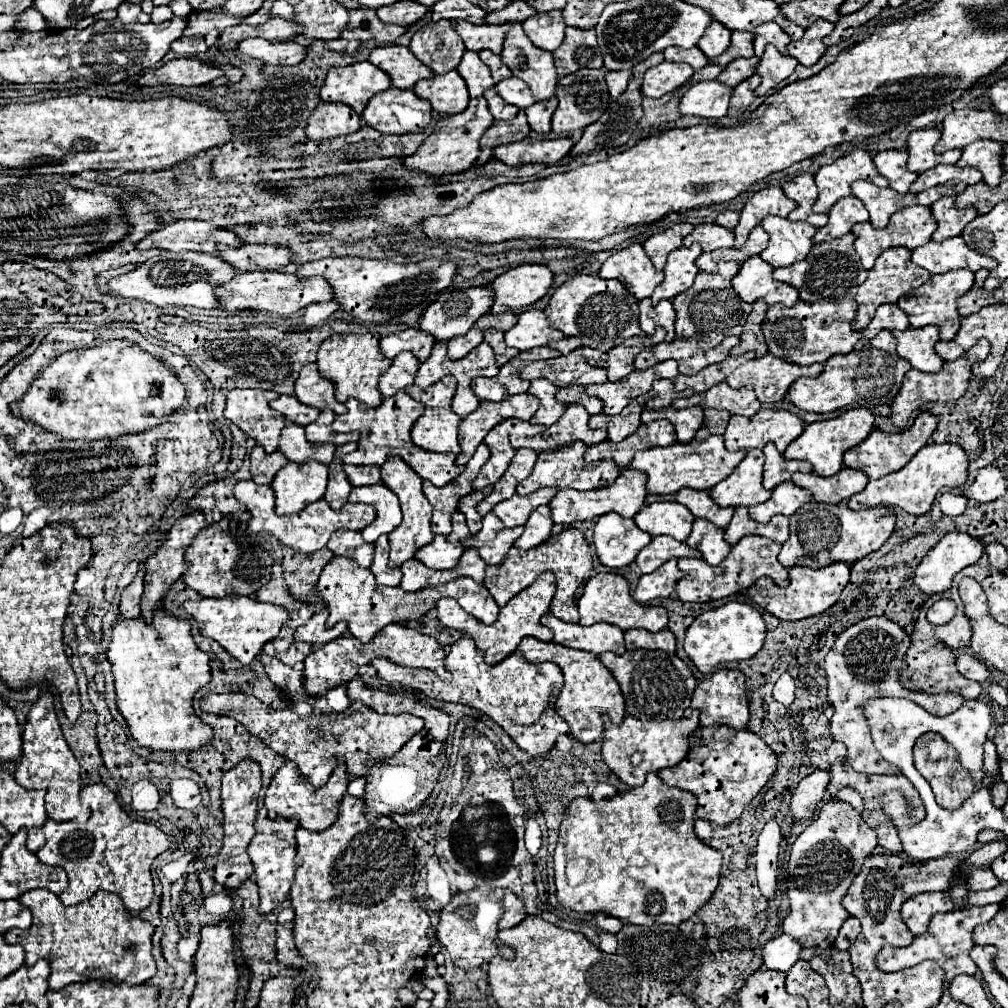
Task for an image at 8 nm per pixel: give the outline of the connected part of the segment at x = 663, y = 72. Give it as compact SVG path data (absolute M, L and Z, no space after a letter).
M661 62L655 68L649 68L645 72L645 80L641 84L643 96L649 98L661 98L667 92L673 92L681 84L685 84L693 76L693 68L687 64L675 64L675 62Z

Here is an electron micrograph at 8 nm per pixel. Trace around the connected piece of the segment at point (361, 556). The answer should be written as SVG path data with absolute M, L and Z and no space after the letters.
M337 530L331 534L327 548L335 554L335 556L345 556L351 560L357 560L361 566L369 566L371 564L371 554L373 554L373 544L363 542L359 532L353 530Z

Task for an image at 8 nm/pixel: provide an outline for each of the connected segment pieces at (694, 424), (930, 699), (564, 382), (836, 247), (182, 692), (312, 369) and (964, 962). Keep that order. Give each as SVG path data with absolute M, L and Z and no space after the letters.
M691 406L691 408L683 408L683 410L675 410L675 408L659 408L659 410L645 410L641 414L641 422L649 424L653 420L659 418L667 418L673 426L675 426L675 434L677 434L677 442L691 442L691 438L697 434L697 430L703 424L703 408L701 406Z
M871 616L865 620L859 620L857 624L843 630L835 644L831 646L827 658L825 658L825 672L827 672L827 684L829 684L829 702L835 708L835 714L831 718L831 736L837 742L843 742L847 746L847 758L851 766L857 772L865 774L895 774L899 768L891 766L881 758L877 748L873 746L871 732L867 726L867 718L863 716L863 706L867 706L869 700L893 696L893 698L907 698L923 706L929 714L947 716L955 712L959 706L963 706L965 698L961 694L951 692L939 692L929 694L923 690L907 690L901 680L901 666L905 662L905 652L911 646L911 636L895 622L879 616Z
M577 348L567 356L543 360L543 362L529 362L525 368L521 368L519 376L523 380L535 380L535 378L547 378L555 386L569 386L569 384L593 384L591 382L591 364L601 358L599 350L591 348Z
M845 234L843 238L817 244L811 248L805 260L795 262L787 268L775 268L773 278L797 288L799 298L803 302L819 302L819 300L839 302L839 300L855 298L857 286L863 284L867 278L867 270L861 266L859 256L853 250L853 242L855 242L855 234Z
M165 610L155 612L151 626L141 618L125 620L119 618L113 626L113 640L107 648L107 660L113 666L117 706L123 714L131 736L139 746L149 750L165 750L165 752L191 752L207 746L211 742L211 726L203 724L201 718L193 710L193 696L199 688L203 688L211 680L209 670L209 654L199 650L191 636L191 622L169 616Z
M307 364L303 366L299 378L295 380L295 396L307 404L315 406L319 410L331 408L335 414L345 414L347 408L345 404L339 404L333 396L333 384L325 378L321 378L317 364Z
M991 904L991 906L971 906L971 908L965 908L965 910L953 910L953 912L945 912L945 914L935 914L931 918L931 922L929 922L929 930L925 934L921 934L921 936L915 936L911 946L905 946L905 948L885 946L877 954L875 962L877 962L877 966L881 970L897 972L901 968L921 964L923 960L933 960L933 962L939 962L939 966L943 966L947 984L957 974L975 974L977 964L969 958L969 950L973 948L973 930L975 930L977 924L989 922L989 918L993 918L997 914L997 910L999 910L999 906Z

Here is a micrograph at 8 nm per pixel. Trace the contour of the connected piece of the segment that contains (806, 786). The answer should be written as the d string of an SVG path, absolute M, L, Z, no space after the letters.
M817 770L797 784L797 788L791 794L791 806L789 806L793 820L809 820L815 814L827 784L829 784L829 772L825 770Z

